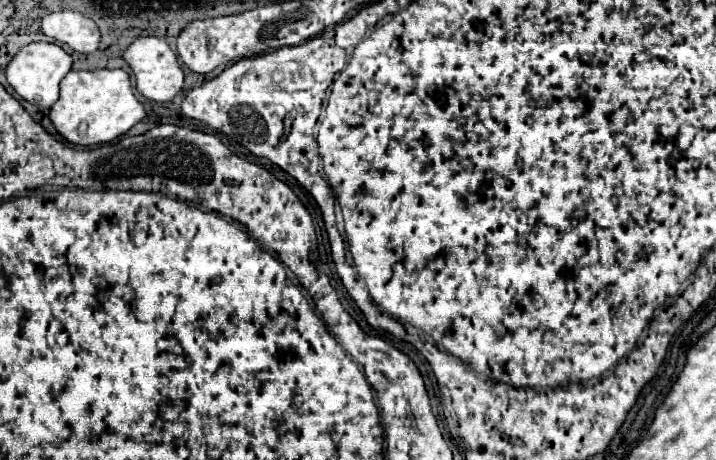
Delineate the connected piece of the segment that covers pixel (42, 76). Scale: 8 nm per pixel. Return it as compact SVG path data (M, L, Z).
M28 43L6 65L6 79L10 87L28 103L44 109L52 107L58 99L58 85L62 77L72 69L72 57L56 43Z

